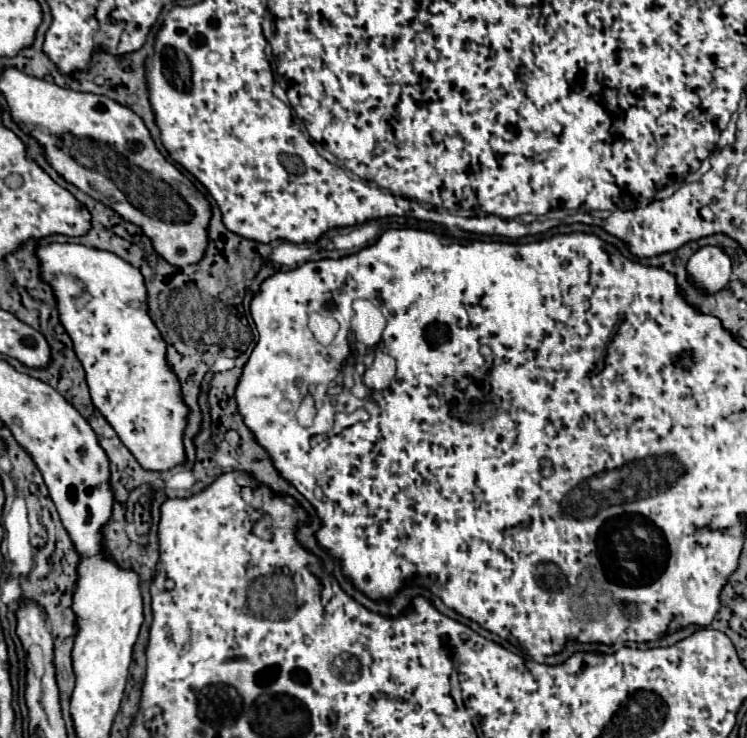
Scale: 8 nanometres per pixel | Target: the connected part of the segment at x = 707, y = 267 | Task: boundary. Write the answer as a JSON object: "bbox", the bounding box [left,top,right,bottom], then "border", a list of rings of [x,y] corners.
{"bbox":[687,245,731,293],"border":[[[705,245],[687,263],[687,271],[695,285],[715,293],[725,287],[731,277],[731,259],[721,251],[721,247]]]}

